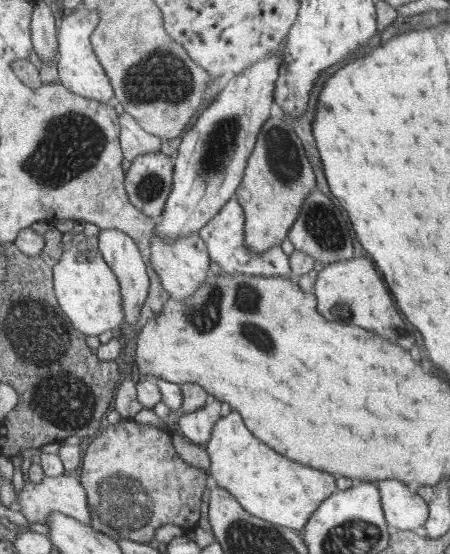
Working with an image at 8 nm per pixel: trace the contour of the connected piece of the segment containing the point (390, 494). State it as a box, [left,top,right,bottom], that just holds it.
[378,480,430,534]

